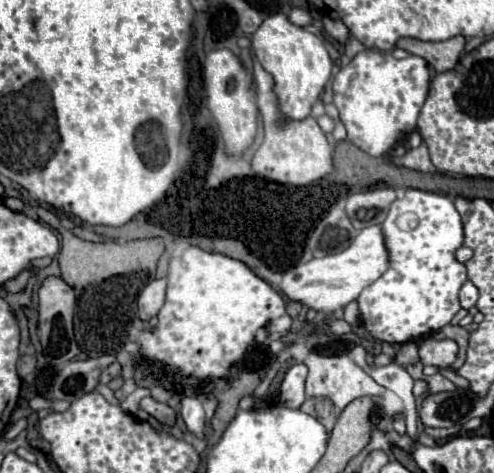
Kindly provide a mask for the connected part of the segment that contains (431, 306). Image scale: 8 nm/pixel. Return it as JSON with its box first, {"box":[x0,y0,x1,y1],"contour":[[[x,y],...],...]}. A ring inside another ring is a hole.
{"box":[358,189,468,343],"contour":[[[408,189],[402,199],[390,205],[380,227],[388,251],[388,269],[358,297],[362,325],[384,343],[408,343],[432,337],[460,311],[458,293],[468,279],[466,267],[454,257],[456,249],[464,243],[462,221],[454,201],[446,195]]]}

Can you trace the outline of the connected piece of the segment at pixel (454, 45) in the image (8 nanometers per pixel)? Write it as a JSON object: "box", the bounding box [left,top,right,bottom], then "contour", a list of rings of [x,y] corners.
{"box":[398,37,464,73],"contour":[[[452,37],[450,41],[440,41],[440,43],[428,43],[428,41],[418,41],[418,39],[402,39],[398,41],[398,47],[408,51],[410,55],[418,55],[428,61],[436,69],[436,73],[446,73],[452,71],[460,59],[460,53],[464,49],[464,39],[462,37]]]}

